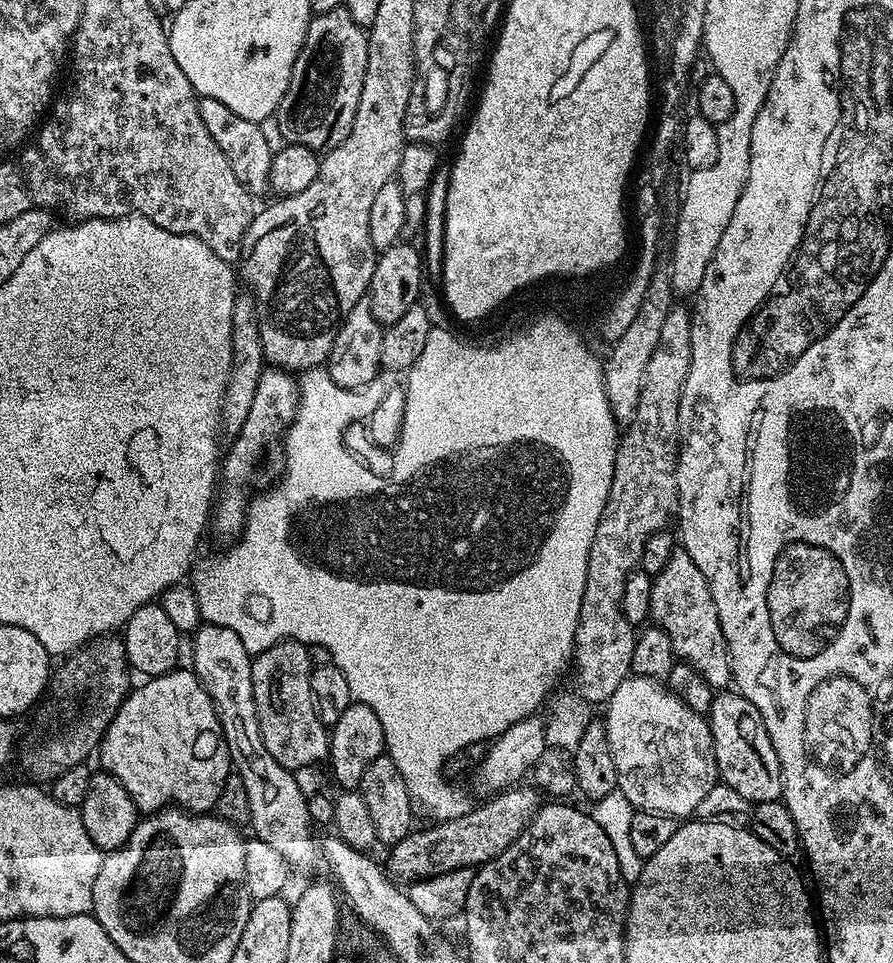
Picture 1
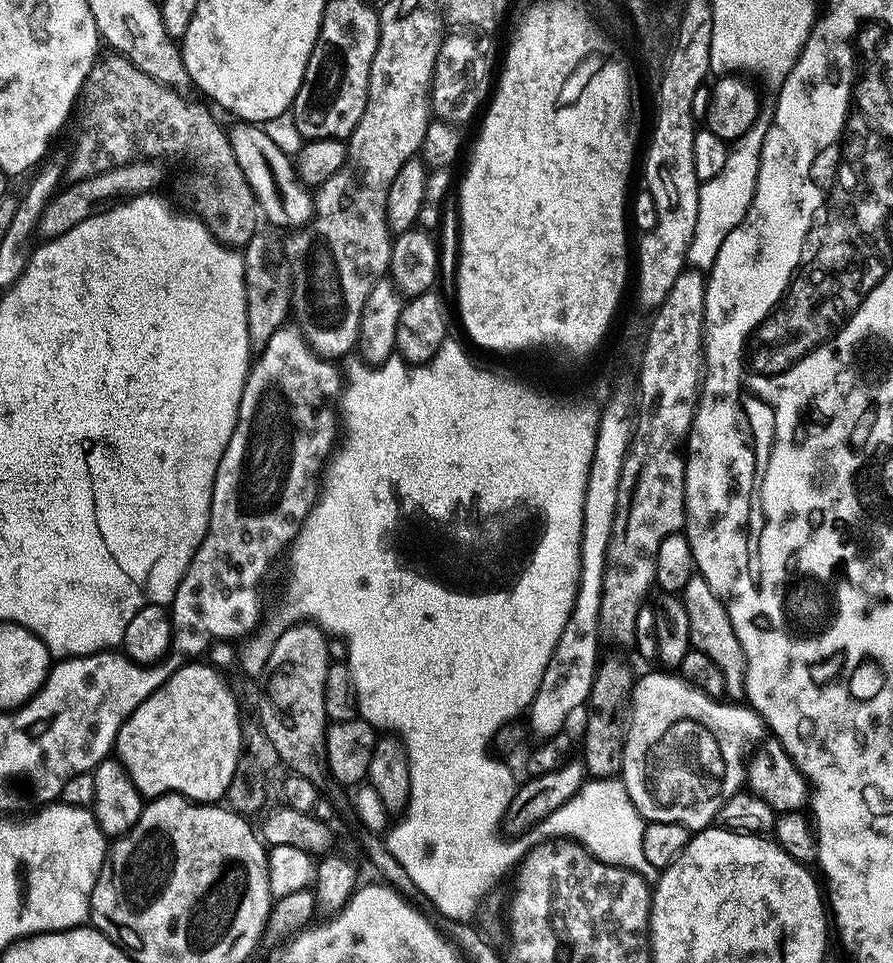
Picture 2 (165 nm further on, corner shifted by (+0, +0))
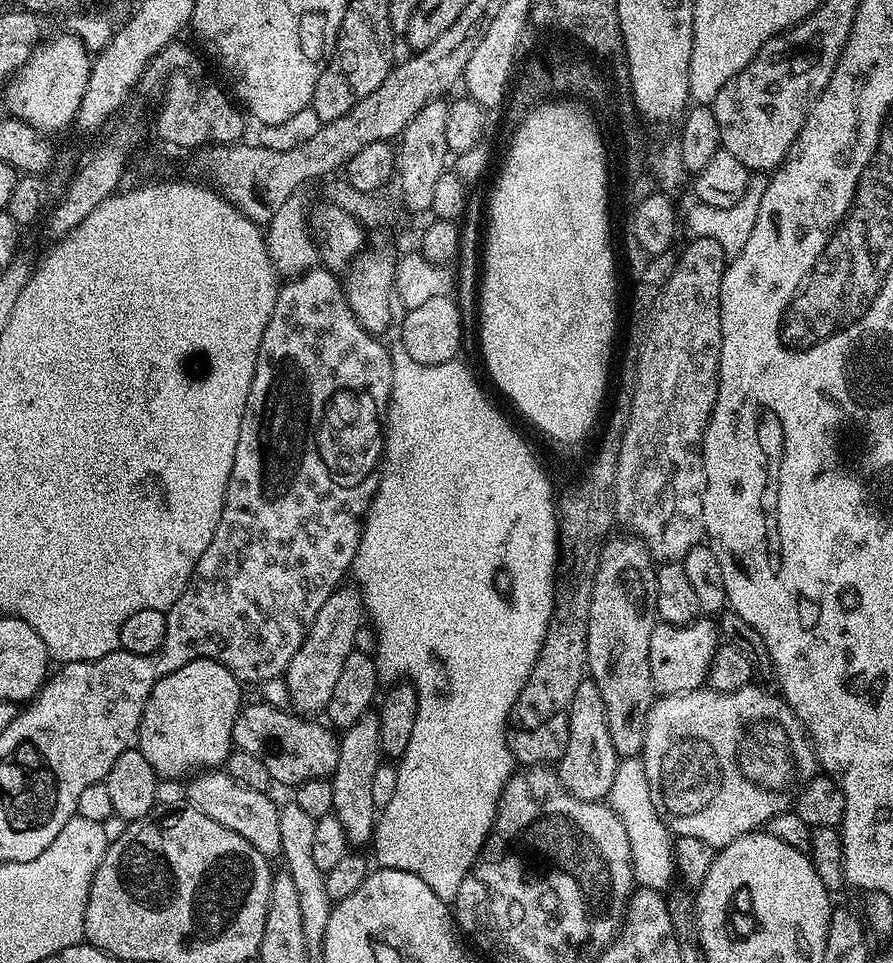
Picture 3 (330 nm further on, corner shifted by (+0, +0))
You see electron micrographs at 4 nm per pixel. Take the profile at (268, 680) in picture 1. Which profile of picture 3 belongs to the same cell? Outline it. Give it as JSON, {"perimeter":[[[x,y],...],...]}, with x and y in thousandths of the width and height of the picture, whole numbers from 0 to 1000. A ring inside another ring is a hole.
{"perimeter":[[[382,609],[374,612],[370,621],[356,633],[352,646],[345,652],[343,663],[336,666],[329,683],[325,683],[317,705],[324,719],[324,732],[333,740],[362,740],[370,729],[370,720],[378,709],[378,699],[383,697],[383,687],[396,675],[396,658],[409,643],[408,625],[398,610]]]}

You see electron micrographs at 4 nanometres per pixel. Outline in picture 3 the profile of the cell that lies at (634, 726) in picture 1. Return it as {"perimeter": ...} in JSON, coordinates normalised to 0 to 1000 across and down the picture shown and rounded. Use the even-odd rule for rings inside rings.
{"perimeter":[[[839,712],[825,719],[798,719],[796,717],[781,717],[765,719],[758,723],[739,723],[731,726],[730,736],[721,747],[721,779],[719,788],[723,795],[723,808],[728,812],[728,829],[732,833],[732,841],[744,852],[744,857],[749,864],[757,868],[772,868],[773,870],[786,870],[800,882],[812,881],[817,874],[822,874],[828,868],[837,868],[848,862],[854,861],[862,849],[884,842],[897,821],[898,815],[908,810],[916,802],[914,781],[900,759],[900,753],[896,747],[885,737],[885,733],[878,730],[872,722],[863,723],[854,719],[848,712]]]}

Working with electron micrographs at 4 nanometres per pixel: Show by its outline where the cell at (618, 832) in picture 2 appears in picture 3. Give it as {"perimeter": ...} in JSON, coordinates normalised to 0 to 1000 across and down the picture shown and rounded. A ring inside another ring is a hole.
{"perimeter":[[[700,785],[691,792],[688,816],[683,816],[679,831],[688,845],[697,849],[697,858],[701,858],[701,870],[705,870],[711,917],[716,921],[742,927],[744,922],[751,920],[753,910],[755,914],[755,868],[744,857],[737,841],[732,841],[732,833],[728,829],[728,812],[723,808],[723,795],[717,785]]]}

